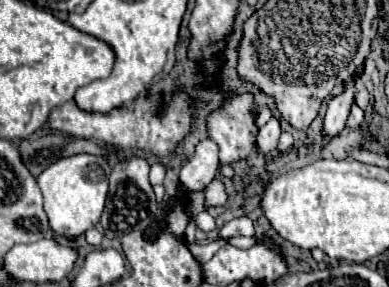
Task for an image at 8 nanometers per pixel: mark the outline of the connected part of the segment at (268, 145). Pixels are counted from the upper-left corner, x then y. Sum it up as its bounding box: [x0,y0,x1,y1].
[257,118,281,156]

